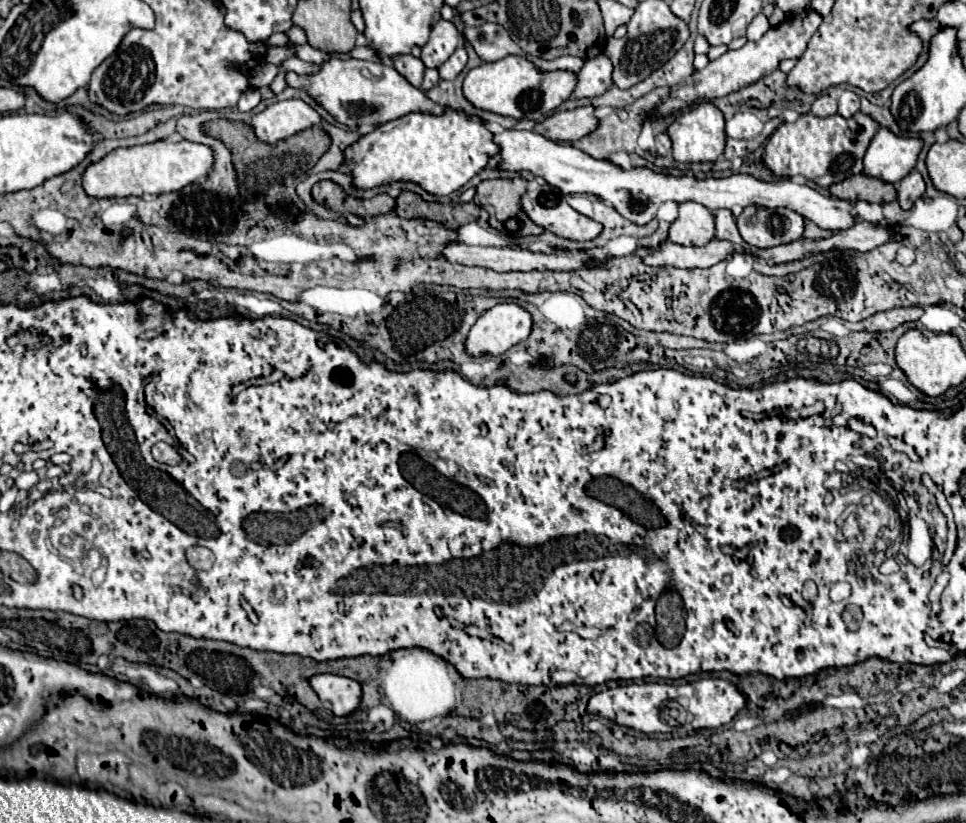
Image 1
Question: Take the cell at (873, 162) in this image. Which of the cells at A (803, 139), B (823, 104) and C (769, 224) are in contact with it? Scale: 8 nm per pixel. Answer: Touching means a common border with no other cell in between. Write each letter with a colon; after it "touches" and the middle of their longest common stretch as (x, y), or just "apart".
A: touches (867, 148)
B: apart
C: apart

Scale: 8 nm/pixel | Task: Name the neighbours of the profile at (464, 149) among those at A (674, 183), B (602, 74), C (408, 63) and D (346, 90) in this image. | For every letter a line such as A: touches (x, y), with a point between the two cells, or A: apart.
A: touches (495, 144)
B: apart
C: apart
D: touches (413, 112)

